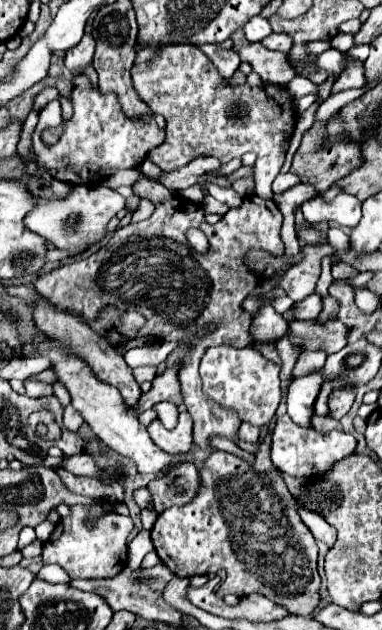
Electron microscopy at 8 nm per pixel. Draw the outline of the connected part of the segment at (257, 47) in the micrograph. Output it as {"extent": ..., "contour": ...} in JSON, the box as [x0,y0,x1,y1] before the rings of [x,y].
{"extent":[232,31,294,83],"contour":[[[242,31],[232,35],[234,51],[240,55],[242,61],[248,61],[252,69],[262,77],[266,83],[286,83],[294,79],[294,69],[290,67],[288,59],[280,51],[268,51],[262,43],[250,43]]]}

